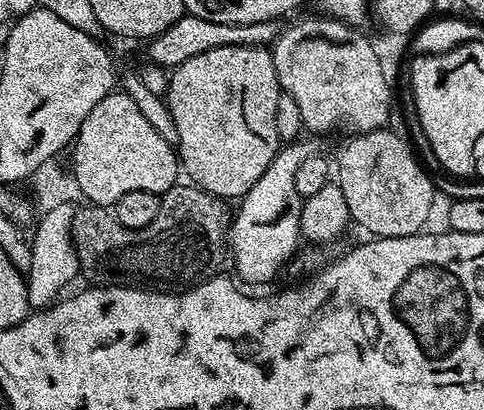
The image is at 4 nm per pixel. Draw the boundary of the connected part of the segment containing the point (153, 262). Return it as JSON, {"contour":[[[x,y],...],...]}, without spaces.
{"contour":[[[191,183],[171,185],[162,194],[158,216],[150,227],[131,229],[122,227],[114,219],[111,208],[103,205],[85,204],[85,209],[77,208],[72,214],[72,242],[80,273],[92,287],[106,285],[131,285],[133,287],[152,287],[155,281],[165,281],[168,287],[191,287],[217,276],[220,260],[225,260],[226,246],[230,241],[230,209],[221,198]]]}

